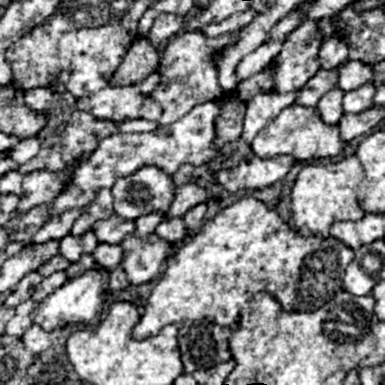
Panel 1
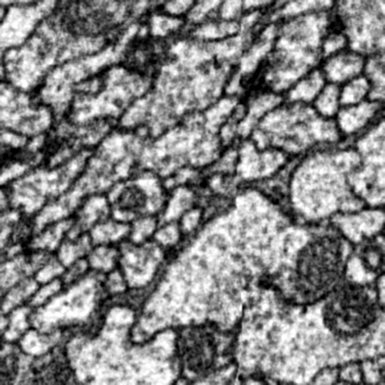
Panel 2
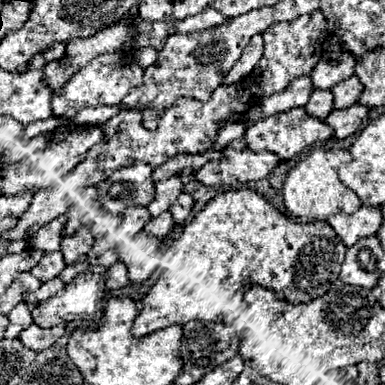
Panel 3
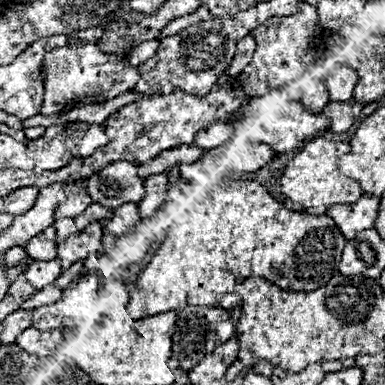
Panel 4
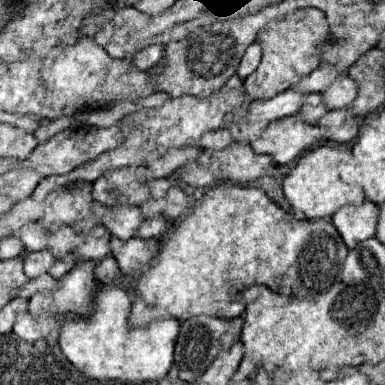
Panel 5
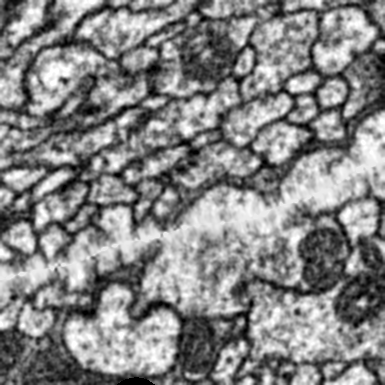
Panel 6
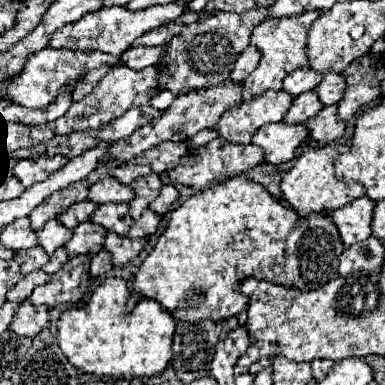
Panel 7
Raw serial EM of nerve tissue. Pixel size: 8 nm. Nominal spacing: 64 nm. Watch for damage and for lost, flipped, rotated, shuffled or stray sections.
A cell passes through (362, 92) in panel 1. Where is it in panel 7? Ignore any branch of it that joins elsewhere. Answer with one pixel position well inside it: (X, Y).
(330, 92)

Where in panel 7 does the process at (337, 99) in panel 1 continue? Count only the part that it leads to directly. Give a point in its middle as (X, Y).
(305, 106)

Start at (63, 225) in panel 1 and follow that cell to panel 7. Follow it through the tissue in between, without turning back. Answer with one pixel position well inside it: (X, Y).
(18, 236)

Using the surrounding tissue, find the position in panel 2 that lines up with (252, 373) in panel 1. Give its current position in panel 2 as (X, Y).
(252, 367)

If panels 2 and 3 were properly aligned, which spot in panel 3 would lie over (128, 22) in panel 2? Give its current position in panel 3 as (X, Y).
(124, 13)

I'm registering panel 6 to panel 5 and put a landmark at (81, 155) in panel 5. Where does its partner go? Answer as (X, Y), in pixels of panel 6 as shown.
(77, 157)

